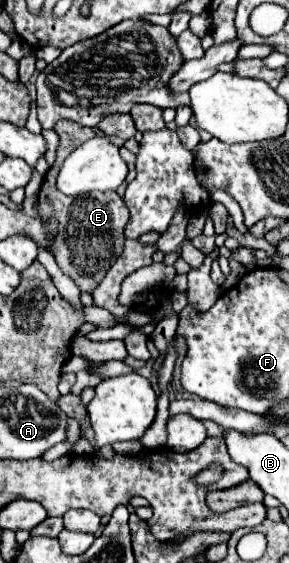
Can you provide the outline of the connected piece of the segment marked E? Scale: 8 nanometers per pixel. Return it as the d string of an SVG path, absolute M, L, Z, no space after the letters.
M63 120L53 128L61 142L57 148L57 158L53 166L47 170L41 190L39 190L39 214L47 220L57 220L57 234L49 238L49 252L55 256L59 268L63 274L67 274L83 292L93 292L95 286L103 280L107 274L107 268L115 264L115 260L123 252L123 230L129 220L127 206L117 196L117 192L91 192L87 196L67 196L57 190L55 178L59 174L61 164L65 158L83 142L93 138L93 130L87 126L81 126L77 122Z

